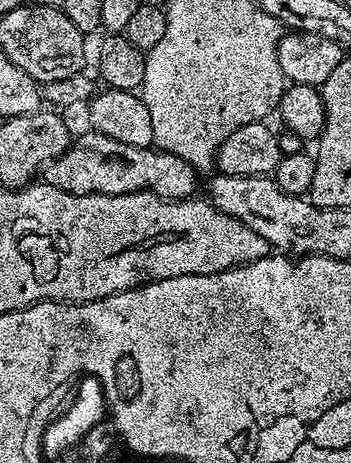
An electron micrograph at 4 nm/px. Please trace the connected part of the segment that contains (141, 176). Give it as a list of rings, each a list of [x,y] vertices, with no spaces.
[[[91,129],[85,135],[77,134],[73,138],[66,153],[51,159],[42,168],[43,182],[54,185],[54,189],[62,189],[71,195],[129,195],[135,191],[149,191],[160,199],[190,199],[197,194],[197,168],[182,157],[169,151],[161,151],[152,147],[135,147],[122,145],[122,141],[114,141],[114,137],[106,137],[106,133],[98,133]]]

